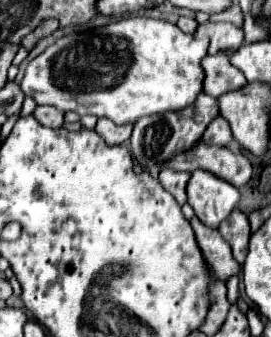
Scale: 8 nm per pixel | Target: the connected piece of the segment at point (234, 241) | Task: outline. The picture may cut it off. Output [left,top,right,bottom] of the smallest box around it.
[218,209,250,263]

